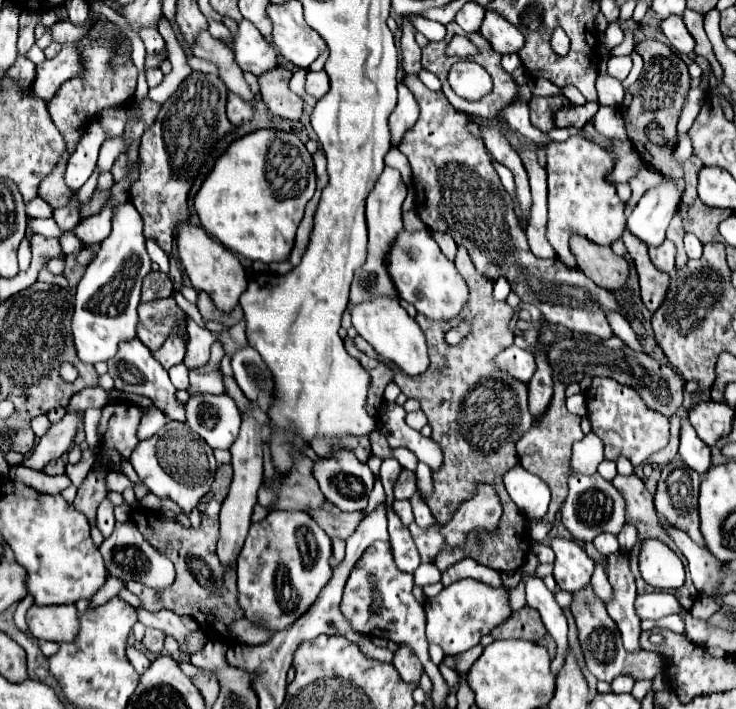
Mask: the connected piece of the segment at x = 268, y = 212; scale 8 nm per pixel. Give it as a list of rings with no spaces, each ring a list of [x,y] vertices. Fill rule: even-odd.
[[[258,129],[236,141],[232,141],[224,153],[216,159],[210,173],[206,175],[202,187],[194,197],[194,209],[202,223],[202,229],[214,235],[226,249],[238,253],[252,261],[272,263],[284,261],[294,245],[294,233],[302,221],[304,207],[316,191],[316,175],[312,155],[296,133]]]

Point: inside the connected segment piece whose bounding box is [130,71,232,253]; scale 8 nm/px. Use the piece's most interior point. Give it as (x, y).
(172, 151)

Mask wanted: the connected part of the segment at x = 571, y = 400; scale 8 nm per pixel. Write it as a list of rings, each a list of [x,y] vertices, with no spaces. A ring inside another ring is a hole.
[[[572,395],[566,399],[566,407],[570,413],[586,417],[586,405],[584,405],[584,395]]]

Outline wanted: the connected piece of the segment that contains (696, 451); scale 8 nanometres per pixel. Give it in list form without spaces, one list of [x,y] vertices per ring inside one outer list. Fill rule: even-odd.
[[[684,419],[680,433],[680,457],[690,469],[700,475],[706,475],[706,471],[712,467],[710,447],[700,437],[696,437],[696,431],[690,427],[688,419]]]

